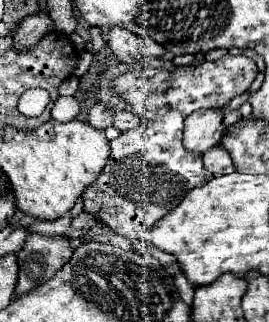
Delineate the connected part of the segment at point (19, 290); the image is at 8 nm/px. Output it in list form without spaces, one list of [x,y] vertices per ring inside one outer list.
[[[28,235],[18,257],[20,277],[16,285],[16,297],[30,293],[34,287],[52,279],[72,257],[70,241],[64,237]]]

